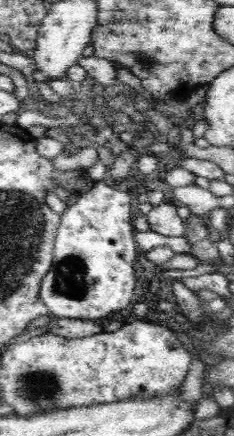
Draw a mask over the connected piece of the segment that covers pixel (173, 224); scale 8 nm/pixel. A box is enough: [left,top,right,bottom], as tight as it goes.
[147,201,186,236]

